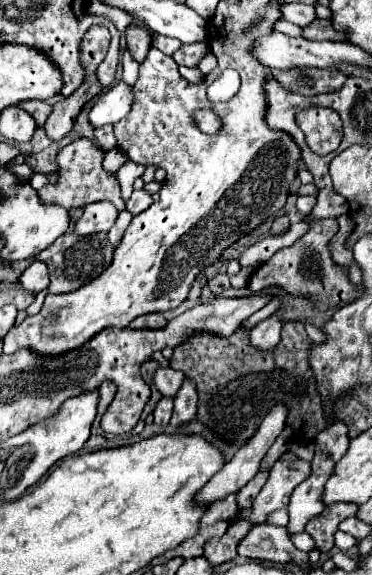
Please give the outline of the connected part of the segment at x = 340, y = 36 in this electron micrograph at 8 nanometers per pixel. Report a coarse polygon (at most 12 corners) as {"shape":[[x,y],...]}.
{"shape":[[315,20],[305,28],[307,40],[347,42],[347,32],[331,20]]}

